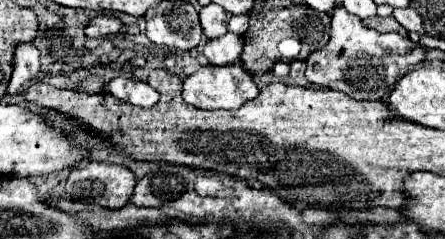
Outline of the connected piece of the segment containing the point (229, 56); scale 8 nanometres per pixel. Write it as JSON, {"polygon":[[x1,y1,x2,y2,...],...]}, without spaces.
{"polygon":[[227,33,223,37,207,41,203,55,211,65,229,65,239,61,241,51,243,51,243,39,233,33]]}

